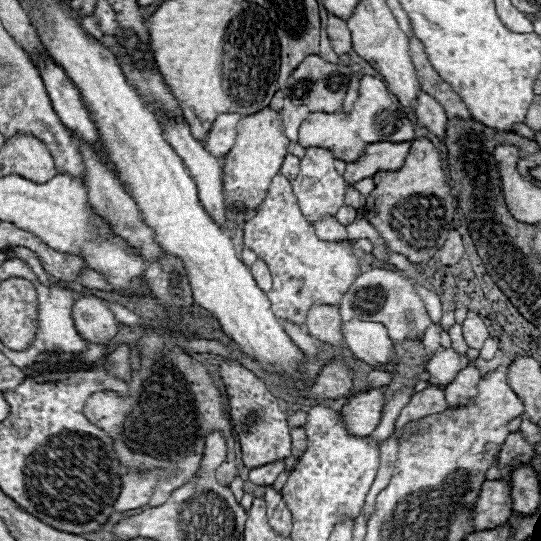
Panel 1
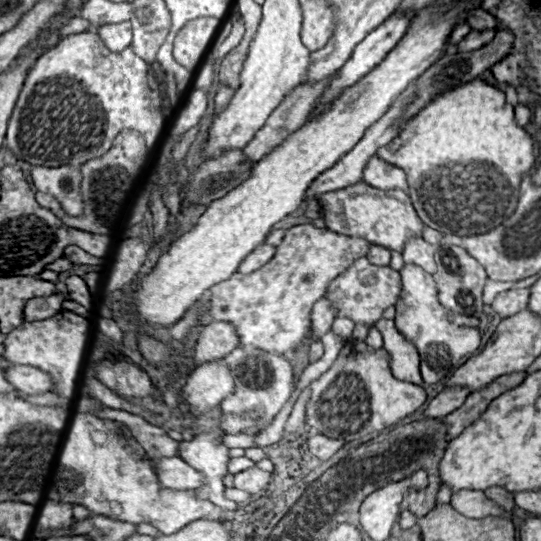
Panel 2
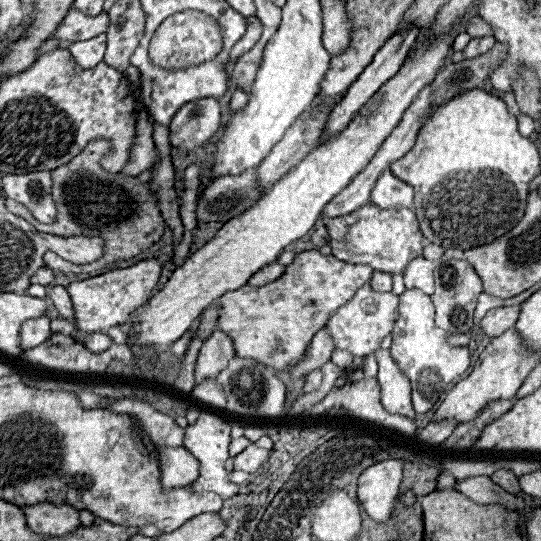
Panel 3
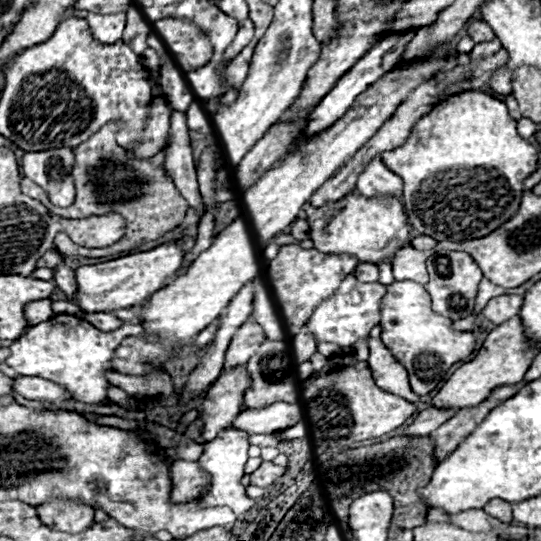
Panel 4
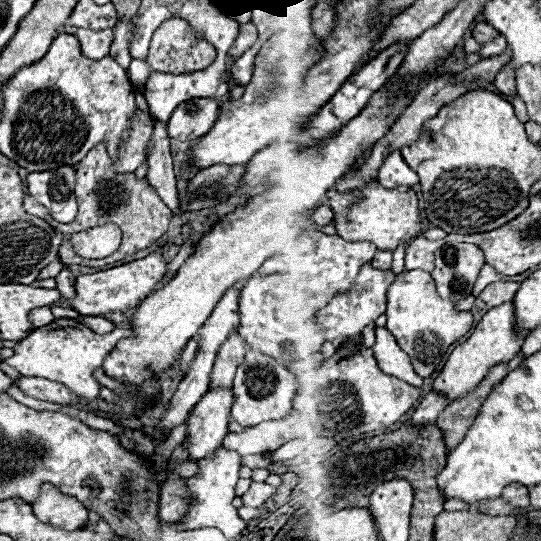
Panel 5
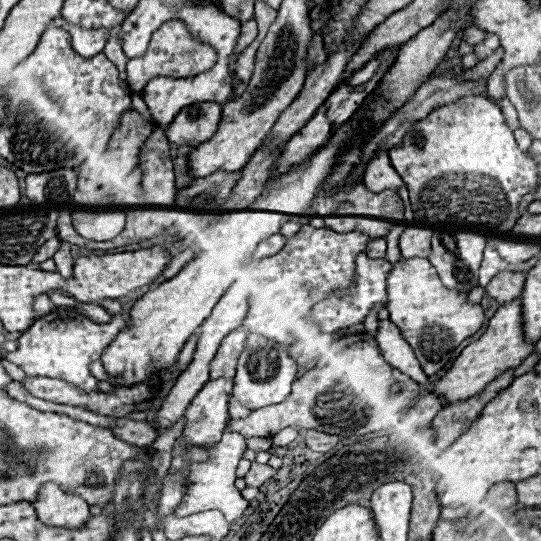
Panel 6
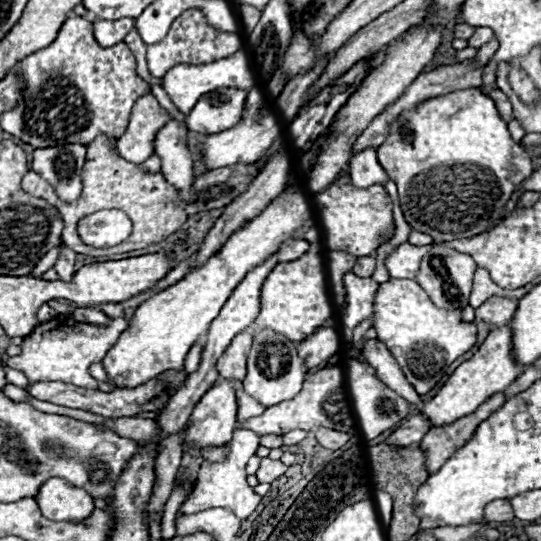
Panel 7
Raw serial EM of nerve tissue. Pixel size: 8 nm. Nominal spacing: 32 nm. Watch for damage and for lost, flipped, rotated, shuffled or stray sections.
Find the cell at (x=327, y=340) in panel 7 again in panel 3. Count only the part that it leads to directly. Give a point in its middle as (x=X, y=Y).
(x=322, y=348)

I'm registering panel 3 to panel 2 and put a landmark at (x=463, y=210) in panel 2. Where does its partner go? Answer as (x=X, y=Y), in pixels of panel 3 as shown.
(x=470, y=223)

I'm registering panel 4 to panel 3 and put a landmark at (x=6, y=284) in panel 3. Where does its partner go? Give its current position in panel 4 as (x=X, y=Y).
(x=12, y=267)

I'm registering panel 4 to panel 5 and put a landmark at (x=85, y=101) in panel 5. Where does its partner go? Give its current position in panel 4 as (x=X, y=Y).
(x=93, y=84)

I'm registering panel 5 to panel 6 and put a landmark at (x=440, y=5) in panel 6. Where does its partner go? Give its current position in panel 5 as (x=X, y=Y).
(x=446, y=3)

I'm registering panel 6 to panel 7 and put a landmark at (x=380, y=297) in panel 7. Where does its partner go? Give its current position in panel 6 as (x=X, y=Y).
(x=392, y=277)

